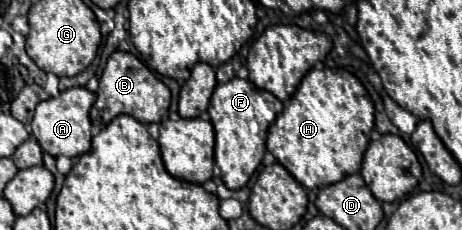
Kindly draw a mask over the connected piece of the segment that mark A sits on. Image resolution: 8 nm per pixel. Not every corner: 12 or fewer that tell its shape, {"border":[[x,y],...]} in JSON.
{"border":[[71,87],[35,107],[33,137],[49,155],[91,149],[95,95]]}

